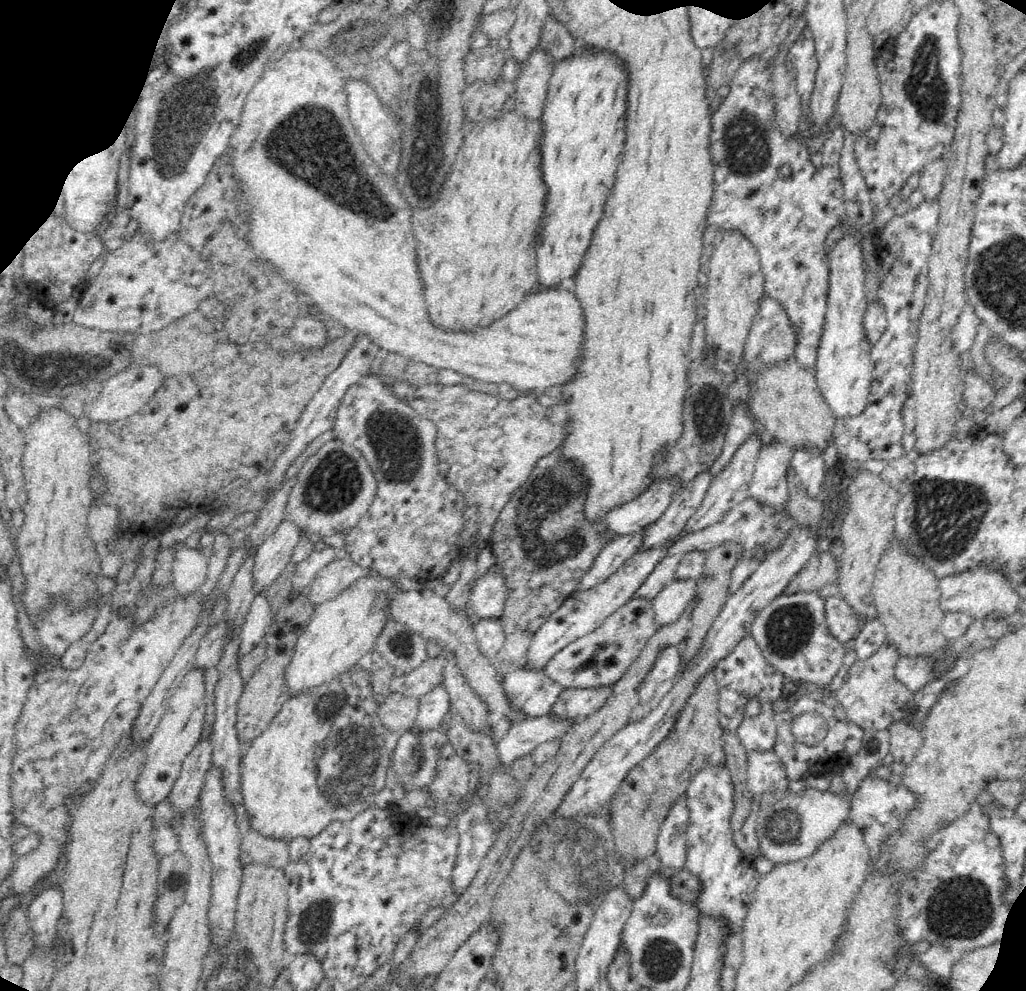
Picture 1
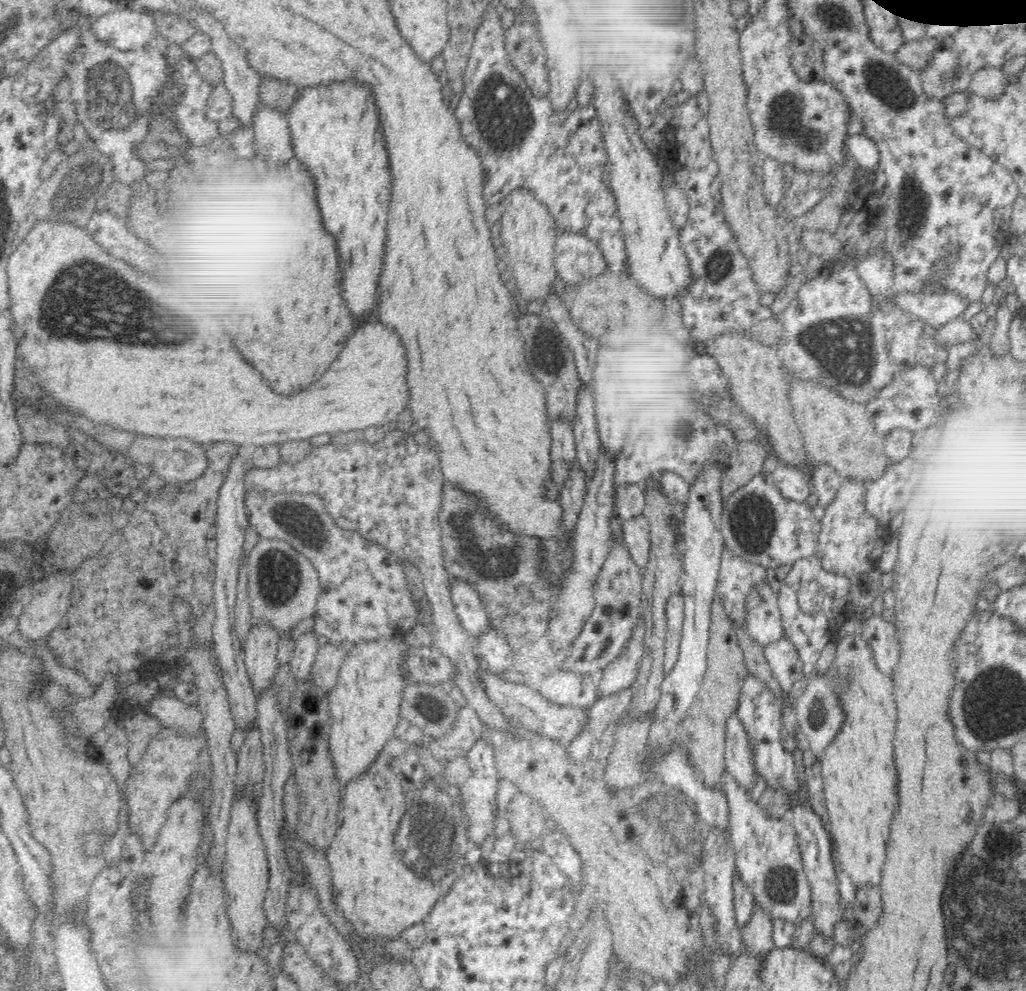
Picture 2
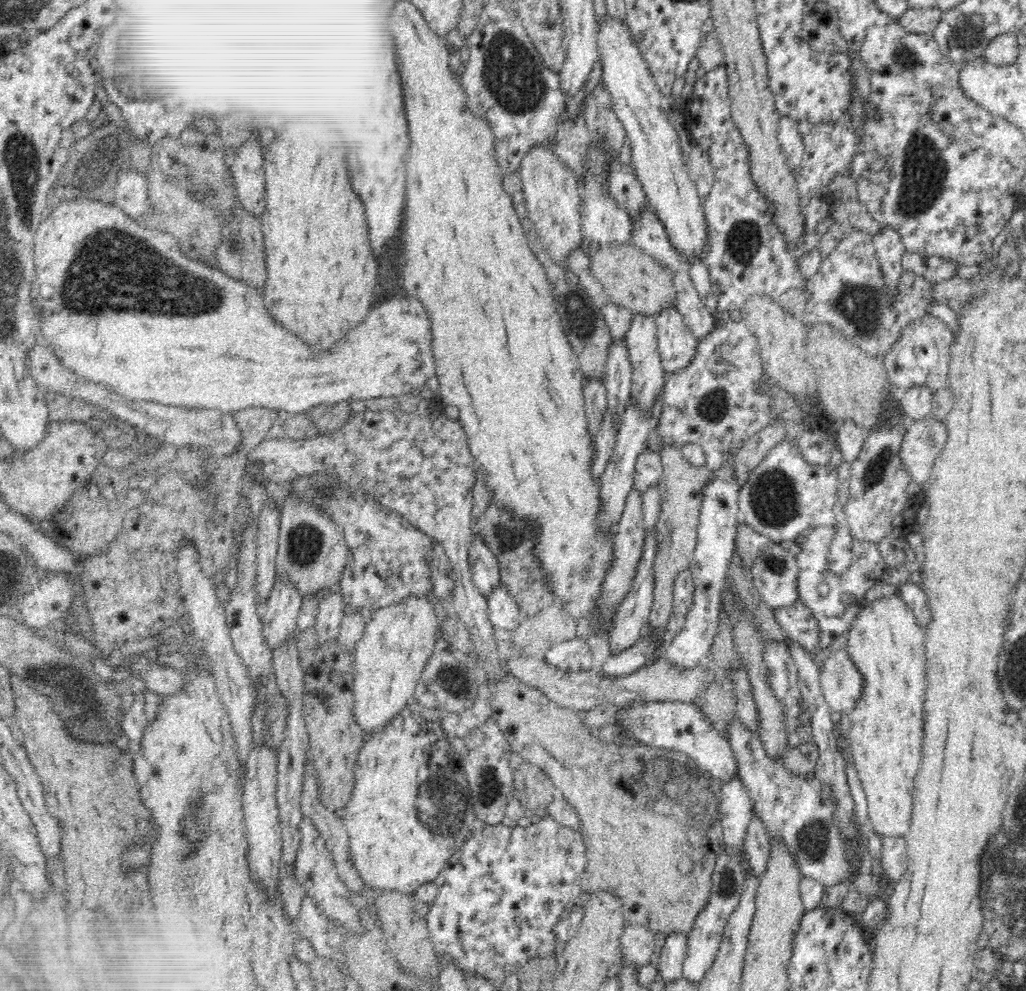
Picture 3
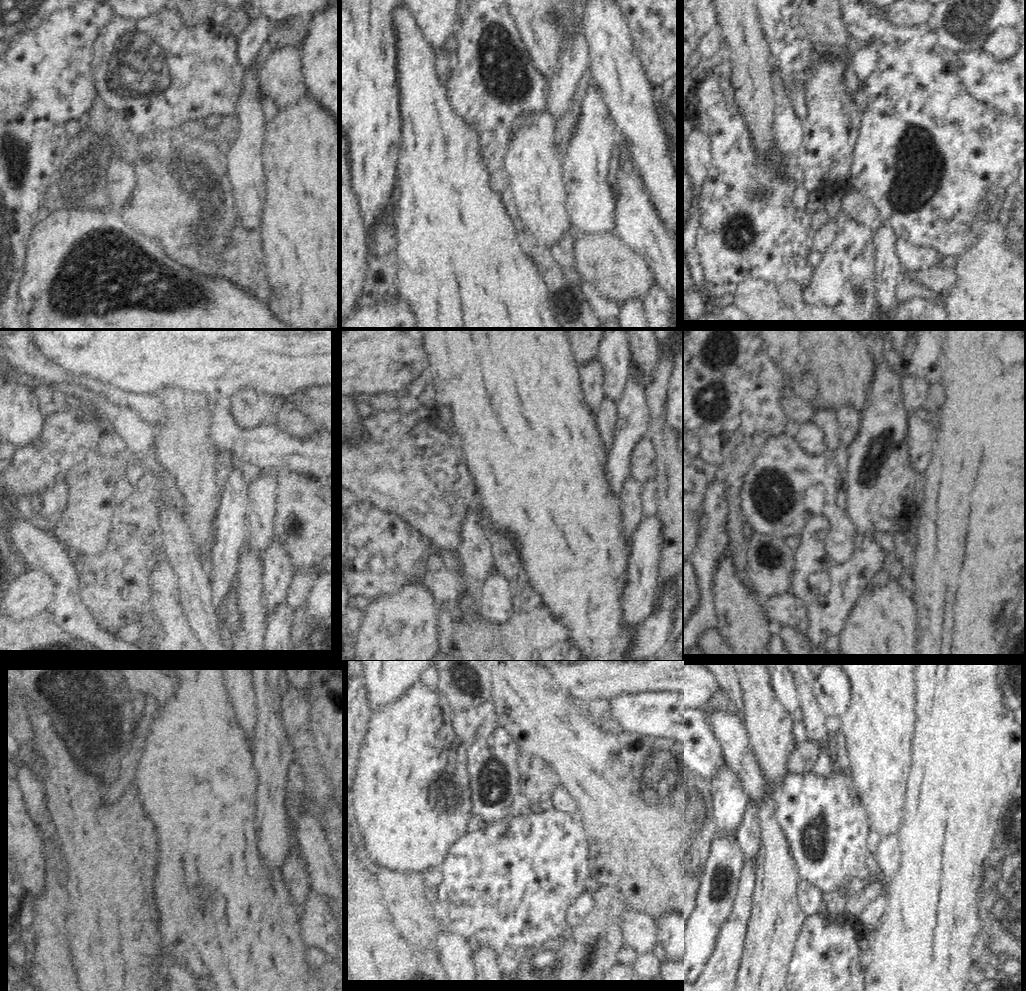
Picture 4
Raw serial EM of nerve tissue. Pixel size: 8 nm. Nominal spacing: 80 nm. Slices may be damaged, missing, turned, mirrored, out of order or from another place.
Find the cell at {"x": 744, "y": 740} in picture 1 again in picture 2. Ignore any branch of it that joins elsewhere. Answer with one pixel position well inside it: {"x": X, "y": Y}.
{"x": 764, "y": 618}

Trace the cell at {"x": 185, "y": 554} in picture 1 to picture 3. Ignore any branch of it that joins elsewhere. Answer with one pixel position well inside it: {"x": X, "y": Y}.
{"x": 161, "y": 680}

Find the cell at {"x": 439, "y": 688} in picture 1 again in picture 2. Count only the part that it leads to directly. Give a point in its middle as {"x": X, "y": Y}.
{"x": 479, "y": 795}

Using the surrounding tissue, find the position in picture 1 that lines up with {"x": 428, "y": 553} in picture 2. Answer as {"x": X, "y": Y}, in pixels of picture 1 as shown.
{"x": 490, "y": 520}

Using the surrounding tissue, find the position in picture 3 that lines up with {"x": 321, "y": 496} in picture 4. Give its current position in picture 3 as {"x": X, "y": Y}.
{"x": 332, "y": 508}

